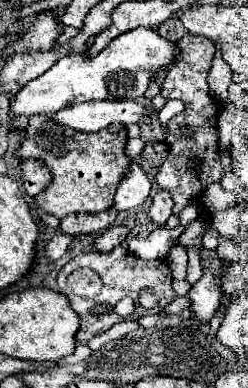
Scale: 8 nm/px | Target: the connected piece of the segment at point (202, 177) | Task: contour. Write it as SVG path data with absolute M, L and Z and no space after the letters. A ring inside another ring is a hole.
M196 35L182 37L176 43L176 47L180 53L164 77L160 95L164 99L184 101L184 111L168 121L170 135L168 135L166 143L170 145L170 151L168 151L166 161L158 169L156 181L162 189L168 189L172 193L174 213L180 213L194 197L202 195L202 191L210 183L220 181L224 171L222 171L220 157L218 157L218 129L216 129L216 117L218 117L220 105L216 105L212 101L212 97L208 93L208 85L206 85L206 75L212 67L216 47L210 39L196 37ZM182 127L190 127L192 137L184 137L180 131Z

